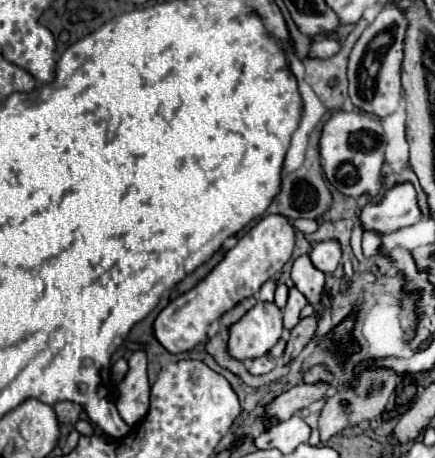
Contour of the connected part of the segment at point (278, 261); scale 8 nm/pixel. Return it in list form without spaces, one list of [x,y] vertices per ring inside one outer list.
[[[265,215],[255,227],[245,233],[237,245],[225,253],[223,261],[215,265],[209,275],[197,283],[191,291],[173,299],[153,321],[155,339],[169,353],[191,351],[197,343],[207,337],[209,325],[219,319],[227,309],[231,309],[237,301],[251,297],[259,291],[259,287],[271,279],[281,267],[291,259],[295,245],[295,227],[289,219],[281,219],[281,215]]]

